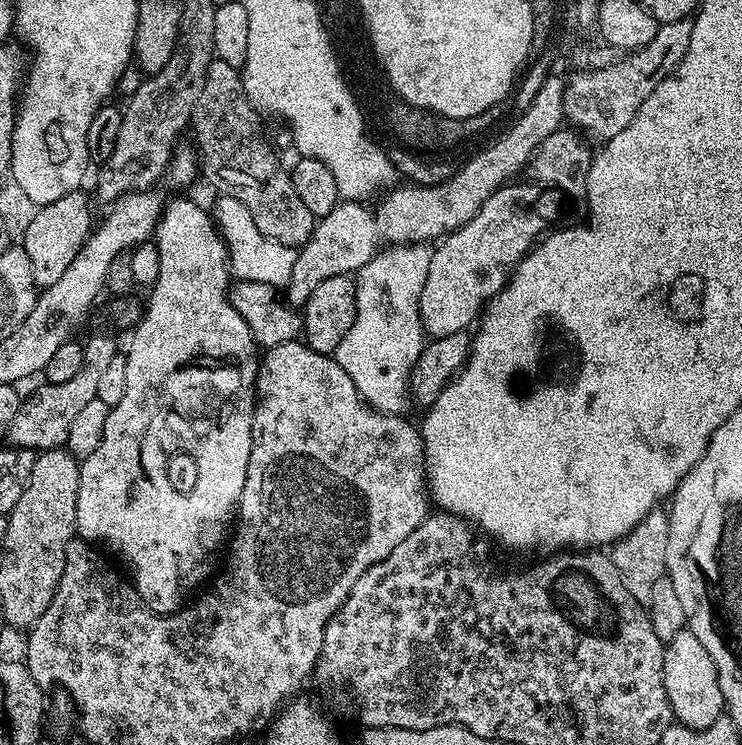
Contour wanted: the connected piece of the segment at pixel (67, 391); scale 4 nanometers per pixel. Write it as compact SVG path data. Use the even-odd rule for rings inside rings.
M92 336L89 340L85 339L83 345L84 365L78 374L74 374L74 378L70 378L70 382L41 383L41 388L21 403L14 422L10 422L6 437L9 445L17 449L43 450L61 447L67 441L74 418L86 407L86 402L96 399L98 381L102 379L106 366L110 366L118 354L116 340L112 336Z

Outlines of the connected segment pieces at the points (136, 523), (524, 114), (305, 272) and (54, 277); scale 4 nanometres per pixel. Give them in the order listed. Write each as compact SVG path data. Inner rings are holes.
M169 199L160 214L160 223L156 225L154 243L160 255L160 273L155 284L151 285L149 292L152 293L148 296L148 304L146 300L143 305L140 321L130 332L132 341L126 349L128 358L126 394L122 402L109 407L102 442L98 442L98 450L94 450L94 454L83 457L80 465L76 531L79 539L95 542L97 545L109 544L118 555L124 556L129 570L132 571L131 583L136 585L136 592L142 598L144 605L151 612L171 614L180 611L189 603L188 595L191 594L192 588L198 587L208 575L209 577L213 575L211 552L220 543L221 545L225 543L226 533L229 531L227 520L231 516L233 519L240 503L252 449L252 411L256 409L257 402L258 345L250 334L250 326L246 326L246 318L242 318L242 314L238 314L238 310L234 310L234 306L228 301L230 287L228 247L224 244L224 237L220 235L209 213L207 216L192 200Z
M554 74L545 78L533 104L517 115L516 125L505 136L498 137L489 148L481 147L469 169L453 171L449 180L432 182L434 184L429 188L393 187L383 197L384 204L388 207L387 243L395 246L436 242L456 231L460 225L470 222L470 218L478 214L482 202L486 202L486 198L490 198L496 189L509 183L515 177L512 175L536 155L537 146L565 123L564 86L565 81L559 80Z
M344 200L330 210L330 214L319 217L316 228L312 231L312 237L298 249L294 258L294 270L290 270L290 282L286 285L286 299L293 308L303 309L305 302L314 294L314 290L326 282L326 278L335 276L346 276L355 274L360 268L376 257L377 252L381 251L380 244L380 220L368 209L369 205L355 200Z
M84 190L66 194L58 198L58 202L37 207L33 212L36 213L33 214L32 221L24 232L22 247L30 258L32 277L37 289L43 290L54 286L54 282L62 278L66 266L74 262L74 254L78 254L78 250L94 227L94 219L92 220L92 208L88 205L88 196Z

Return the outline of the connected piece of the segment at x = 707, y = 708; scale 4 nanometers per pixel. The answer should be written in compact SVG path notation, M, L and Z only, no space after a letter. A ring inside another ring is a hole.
M691 630L674 634L664 649L662 678L666 682L666 698L670 698L675 723L685 724L687 728L714 726L719 716L725 715L722 690L718 686L718 674L706 646Z

